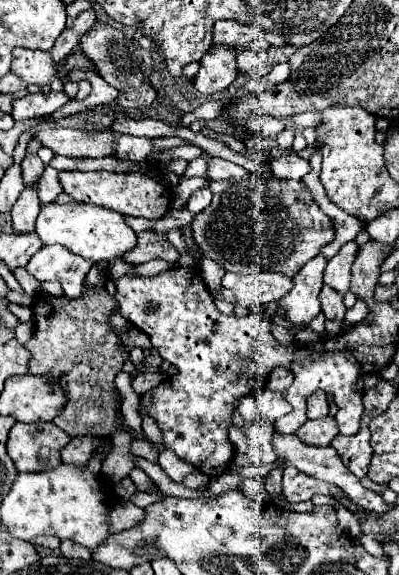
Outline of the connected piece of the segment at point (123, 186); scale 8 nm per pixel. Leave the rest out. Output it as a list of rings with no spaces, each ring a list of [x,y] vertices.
[[[60,171],[60,185],[62,189],[78,203],[92,203],[100,205],[112,211],[118,211],[122,215],[134,215],[144,219],[160,219],[166,215],[166,207],[172,201],[170,187],[162,183],[156,177],[146,177],[138,173],[108,173],[108,171],[96,171],[96,173],[84,173],[84,171]]]

